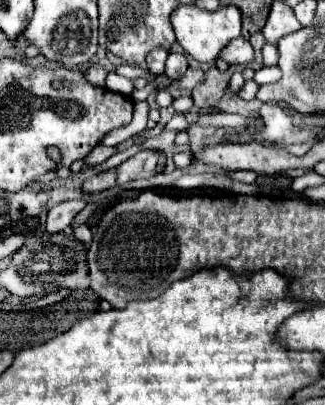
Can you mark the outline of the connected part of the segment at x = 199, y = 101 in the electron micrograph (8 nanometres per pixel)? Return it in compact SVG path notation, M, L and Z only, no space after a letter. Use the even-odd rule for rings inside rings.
M233 65L227 73L221 73L217 67L211 67L205 73L205 79L193 89L193 99L195 99L195 107L199 109L211 109L219 103L219 99L223 97L229 79L235 71L243 71L241 65Z

